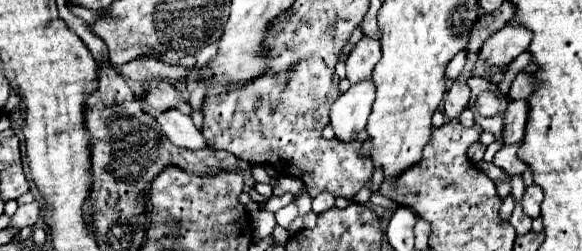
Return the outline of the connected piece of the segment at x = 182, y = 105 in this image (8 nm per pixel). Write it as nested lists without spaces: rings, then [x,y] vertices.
[[[156,79],[144,85],[146,101],[144,101],[144,111],[152,117],[158,117],[160,111],[168,111],[168,107],[178,107],[184,115],[190,115],[193,112],[188,101],[182,101],[180,89],[166,79]]]

